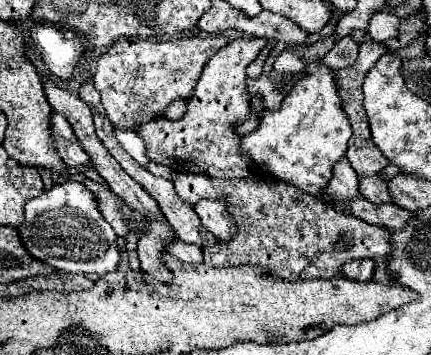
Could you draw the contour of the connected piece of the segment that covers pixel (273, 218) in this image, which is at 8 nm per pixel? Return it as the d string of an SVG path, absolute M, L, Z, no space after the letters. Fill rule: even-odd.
M179 173L173 181L177 195L183 201L223 199L227 211L237 223L237 235L231 241L219 241L213 247L203 249L203 259L211 267L231 265L259 265L269 273L287 281L333 277L351 259L379 259L389 257L393 251L391 235L395 231L387 227L371 227L353 215L345 215L327 201L317 199L297 187L279 183L267 177L249 179L213 179L209 175Z

